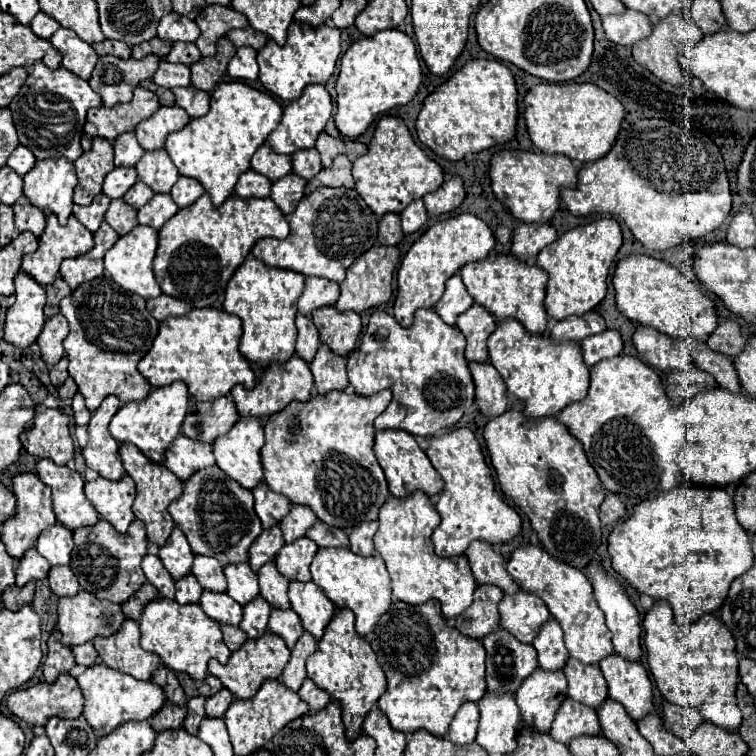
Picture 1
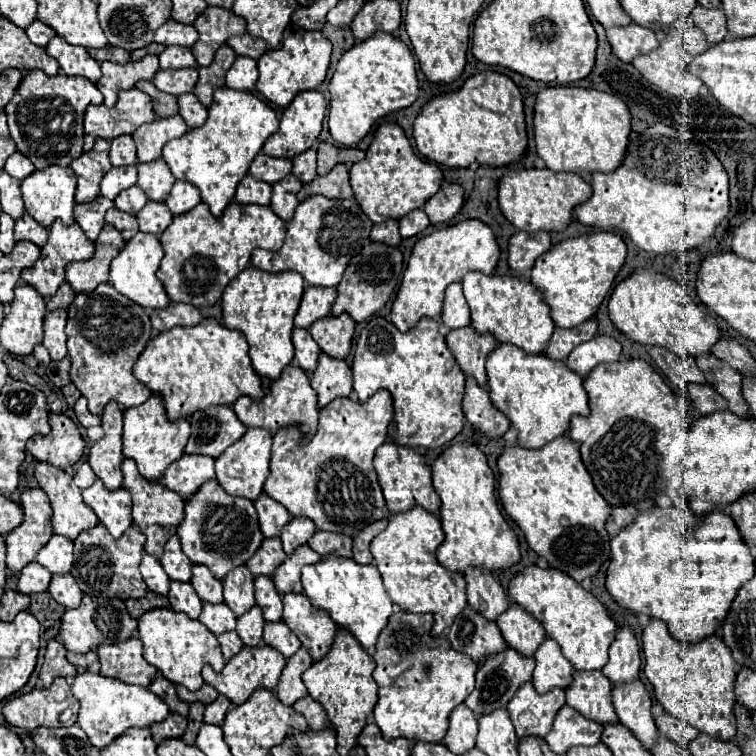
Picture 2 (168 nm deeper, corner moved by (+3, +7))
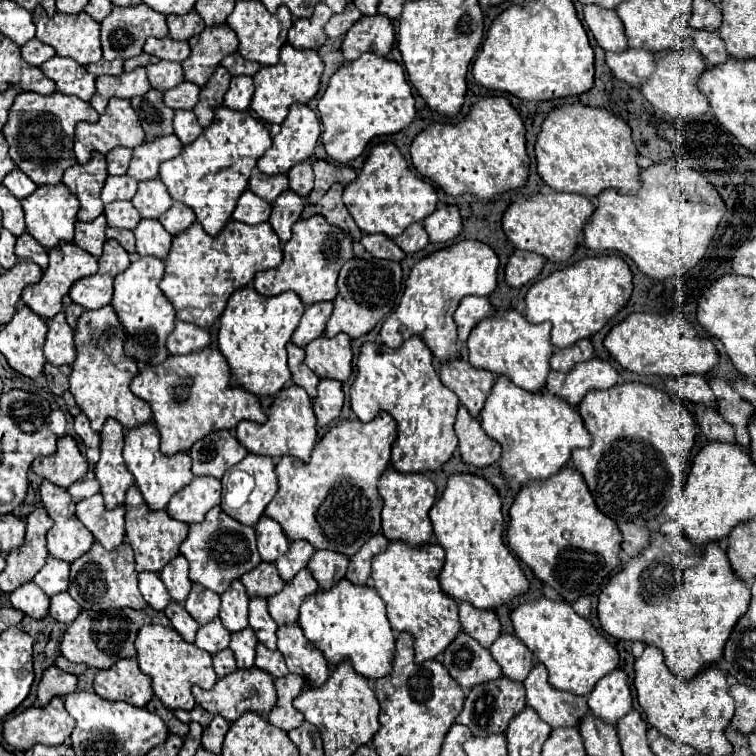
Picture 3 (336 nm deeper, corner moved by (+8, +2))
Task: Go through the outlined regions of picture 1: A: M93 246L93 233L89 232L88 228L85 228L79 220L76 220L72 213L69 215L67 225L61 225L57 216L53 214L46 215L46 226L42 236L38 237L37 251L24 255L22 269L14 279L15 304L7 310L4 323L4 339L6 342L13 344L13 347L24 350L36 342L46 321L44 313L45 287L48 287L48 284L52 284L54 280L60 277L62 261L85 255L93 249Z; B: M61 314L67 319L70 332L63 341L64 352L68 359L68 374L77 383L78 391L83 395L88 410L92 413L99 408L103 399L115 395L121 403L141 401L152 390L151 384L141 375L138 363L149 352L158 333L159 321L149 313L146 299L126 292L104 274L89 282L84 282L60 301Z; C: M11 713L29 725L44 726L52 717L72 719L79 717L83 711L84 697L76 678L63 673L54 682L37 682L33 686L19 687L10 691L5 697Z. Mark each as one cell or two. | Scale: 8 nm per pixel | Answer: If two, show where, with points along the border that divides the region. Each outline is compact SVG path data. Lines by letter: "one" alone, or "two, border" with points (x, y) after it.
A: two, border (21, 270), (28, 273), (44, 287)
B: one
C: one

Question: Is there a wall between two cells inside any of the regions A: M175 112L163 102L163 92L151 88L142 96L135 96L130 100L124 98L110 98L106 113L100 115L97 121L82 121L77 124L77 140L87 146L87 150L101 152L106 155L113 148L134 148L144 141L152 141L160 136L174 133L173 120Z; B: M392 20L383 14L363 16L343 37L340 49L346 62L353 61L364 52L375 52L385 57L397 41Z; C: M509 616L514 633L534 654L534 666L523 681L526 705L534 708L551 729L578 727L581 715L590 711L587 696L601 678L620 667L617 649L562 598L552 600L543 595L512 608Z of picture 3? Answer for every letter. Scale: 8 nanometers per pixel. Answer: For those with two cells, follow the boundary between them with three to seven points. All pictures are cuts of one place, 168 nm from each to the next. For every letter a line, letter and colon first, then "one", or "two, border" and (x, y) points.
A: two, border (130, 100), (130, 105), (140, 120), (145, 140)
B: one
C: two, border (534, 663), (540, 661), (544, 665), (548, 672), (548, 680), (556, 687), (586, 696)

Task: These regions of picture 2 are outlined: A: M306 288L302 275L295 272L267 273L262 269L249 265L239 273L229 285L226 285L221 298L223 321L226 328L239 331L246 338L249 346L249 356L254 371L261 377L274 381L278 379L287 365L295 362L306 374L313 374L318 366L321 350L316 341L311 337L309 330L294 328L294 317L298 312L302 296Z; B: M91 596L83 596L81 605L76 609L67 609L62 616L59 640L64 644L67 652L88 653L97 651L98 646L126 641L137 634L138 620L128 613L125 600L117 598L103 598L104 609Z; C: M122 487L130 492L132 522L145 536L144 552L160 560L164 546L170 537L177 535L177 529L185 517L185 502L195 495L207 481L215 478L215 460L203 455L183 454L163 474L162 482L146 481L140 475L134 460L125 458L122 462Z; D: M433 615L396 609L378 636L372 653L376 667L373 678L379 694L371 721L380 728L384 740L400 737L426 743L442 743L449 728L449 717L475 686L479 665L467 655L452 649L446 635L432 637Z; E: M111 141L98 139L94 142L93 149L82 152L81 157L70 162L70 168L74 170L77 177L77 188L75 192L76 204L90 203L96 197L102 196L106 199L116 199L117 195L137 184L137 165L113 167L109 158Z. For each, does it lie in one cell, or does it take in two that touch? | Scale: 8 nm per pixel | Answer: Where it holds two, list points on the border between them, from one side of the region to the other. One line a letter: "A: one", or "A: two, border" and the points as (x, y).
A: two, border (294, 328), (291, 332), (291, 341), (294, 348), (293, 361)
B: one
C: two, border (162, 482), (166, 488), (175, 492), (184, 502)
D: one
E: two, border (112, 166), (100, 181), (101, 195)

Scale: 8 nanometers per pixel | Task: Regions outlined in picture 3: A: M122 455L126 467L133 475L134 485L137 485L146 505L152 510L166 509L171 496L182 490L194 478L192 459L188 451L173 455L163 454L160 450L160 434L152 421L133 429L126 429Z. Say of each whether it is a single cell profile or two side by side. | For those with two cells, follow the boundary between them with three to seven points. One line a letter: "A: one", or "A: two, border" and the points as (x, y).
A: one

